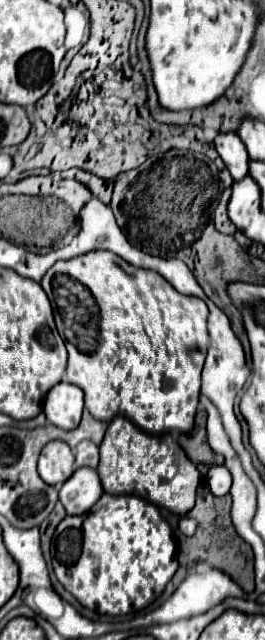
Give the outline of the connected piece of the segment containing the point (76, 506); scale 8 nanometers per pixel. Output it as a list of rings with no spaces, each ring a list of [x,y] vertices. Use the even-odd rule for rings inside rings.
[[[77,468],[75,474],[61,486],[59,500],[67,514],[87,512],[103,494],[99,476],[93,468]]]

